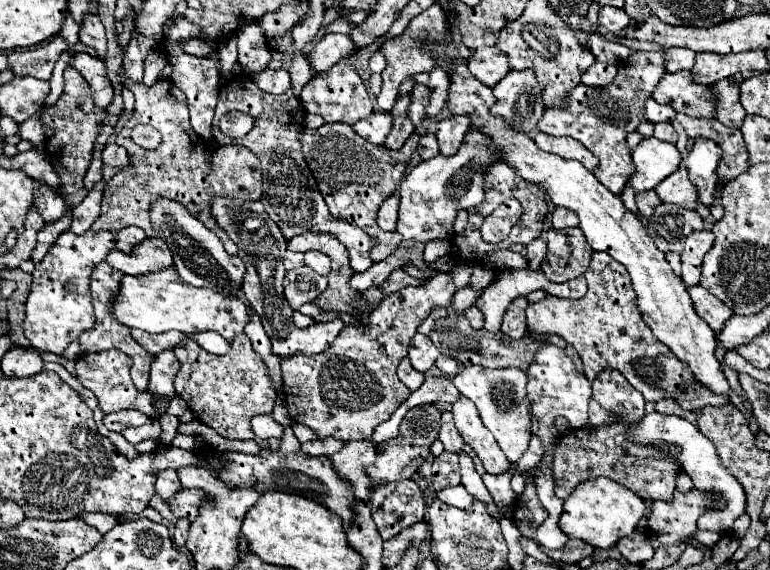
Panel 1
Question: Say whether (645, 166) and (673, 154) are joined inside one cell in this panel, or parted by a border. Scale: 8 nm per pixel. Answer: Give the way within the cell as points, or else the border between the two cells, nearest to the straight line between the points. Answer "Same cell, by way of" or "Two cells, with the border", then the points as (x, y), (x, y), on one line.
Same cell, by way of (659, 160)

